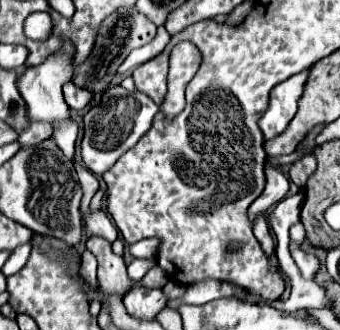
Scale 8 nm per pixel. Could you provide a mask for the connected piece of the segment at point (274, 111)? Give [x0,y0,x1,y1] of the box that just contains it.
[259,71,309,139]

